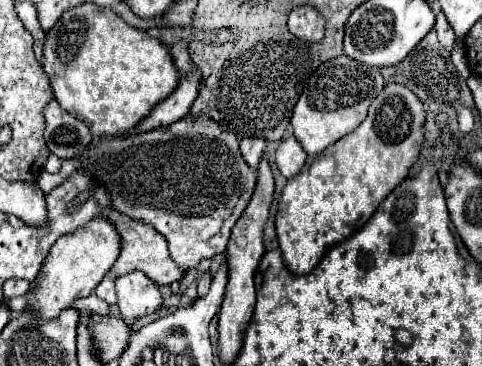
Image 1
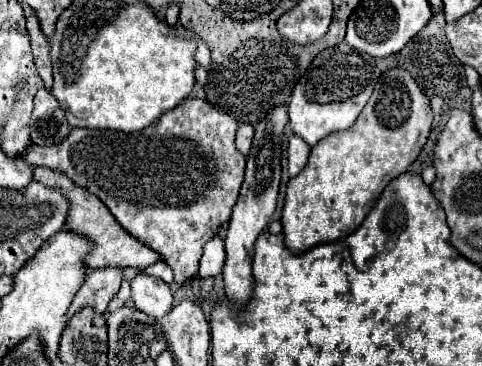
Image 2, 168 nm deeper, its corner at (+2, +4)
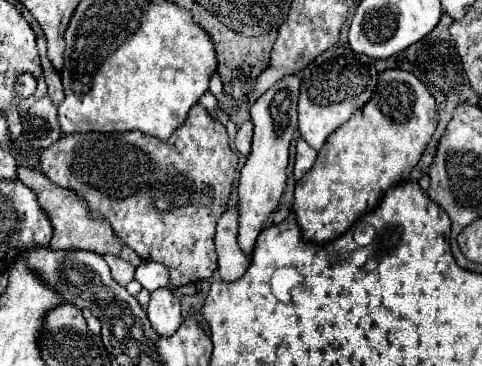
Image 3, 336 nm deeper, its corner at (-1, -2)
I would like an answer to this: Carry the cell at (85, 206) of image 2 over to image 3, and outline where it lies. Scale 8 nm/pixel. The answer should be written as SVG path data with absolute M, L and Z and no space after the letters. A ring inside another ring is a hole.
M21 165L17 173L19 173L19 181L23 181L29 189L33 189L37 193L41 207L47 211L47 215L53 223L53 239L51 239L53 249L61 249L61 251L87 249L87 251L99 253L101 257L111 253L115 257L121 257L121 259L129 261L135 267L141 263L141 257L135 251L131 251L129 247L127 247L127 255L123 255L125 247L123 247L121 239L115 235L115 231L111 229L111 225L105 219L95 219L95 215L91 215L87 211L87 205L83 203L83 199L79 199L75 195L75 191L67 191L67 189L55 185L39 169L33 169L33 167L27 167L27 165Z

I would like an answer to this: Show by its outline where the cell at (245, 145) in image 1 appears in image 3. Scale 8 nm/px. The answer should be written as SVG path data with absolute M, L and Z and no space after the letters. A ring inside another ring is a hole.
M245 121L239 131L237 131L237 137L235 137L235 149L241 153L241 155L249 155L251 151L251 141L253 141L253 123L251 121Z

